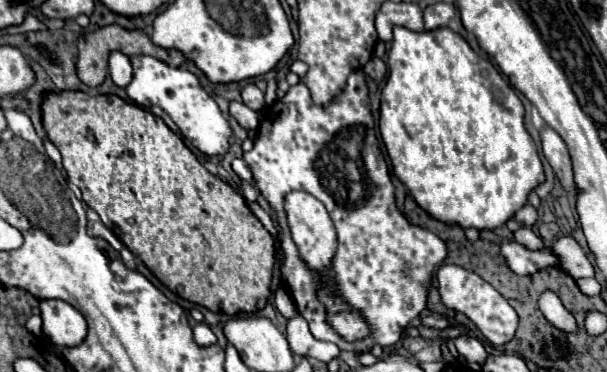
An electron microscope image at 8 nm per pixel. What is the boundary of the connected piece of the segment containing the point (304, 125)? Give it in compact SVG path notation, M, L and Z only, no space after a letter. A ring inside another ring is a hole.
M352 72L340 96L326 106L312 102L304 82L290 86L286 96L266 110L260 130L264 132L258 132L254 148L244 154L244 160L252 170L258 192L278 216L284 252L280 280L290 292L298 314L306 318L316 340L334 342L340 350L370 352L374 344L394 346L402 340L410 322L426 308L432 274L444 262L448 248L434 232L412 224L396 206L394 184L374 130L364 72ZM292 190L308 192L326 206L338 232L338 252L332 262L334 278L338 288L344 288L344 300L360 308L372 324L374 336L368 336L368 340L348 344L328 328L324 306L316 300L316 284L310 284L310 272L298 258L288 232L284 196Z

